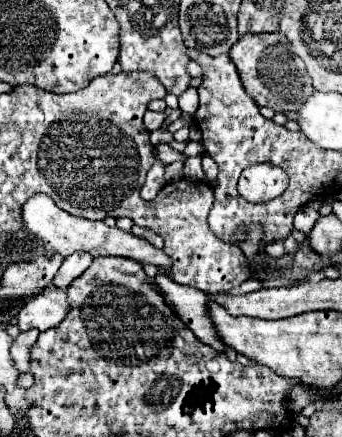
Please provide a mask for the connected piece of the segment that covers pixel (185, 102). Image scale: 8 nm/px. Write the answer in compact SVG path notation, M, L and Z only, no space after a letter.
M187 88L187 90L181 94L181 98L179 98L179 108L181 108L181 112L185 112L185 114L195 114L197 106L199 106L197 88Z

